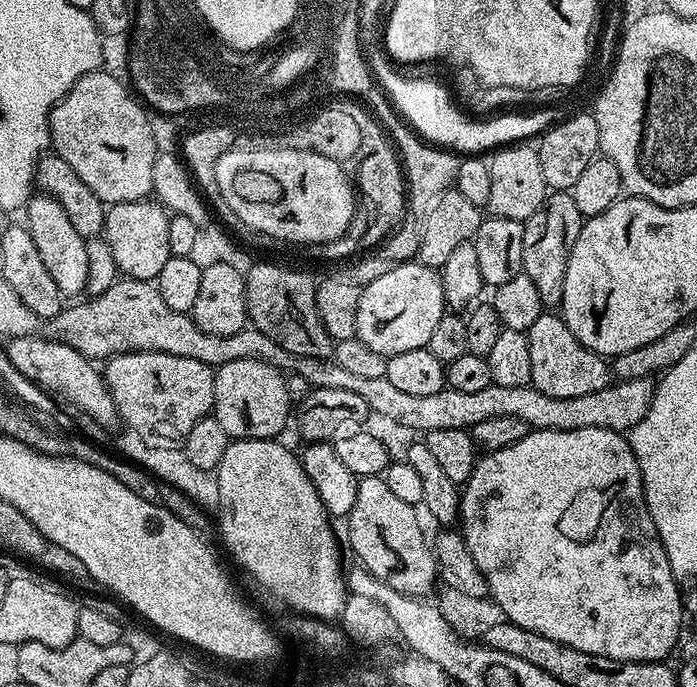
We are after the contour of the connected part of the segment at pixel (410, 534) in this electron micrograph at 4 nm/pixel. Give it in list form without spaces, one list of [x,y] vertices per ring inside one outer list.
[[[362,476],[358,479],[358,494],[354,497],[354,506],[346,517],[348,524],[348,544],[357,556],[359,567],[364,568],[383,584],[389,584],[395,592],[404,596],[424,598],[429,595],[435,584],[438,584],[436,571],[436,553],[433,552],[429,537],[424,537],[424,528],[416,517],[417,509],[411,504],[401,502],[386,486],[383,476]]]

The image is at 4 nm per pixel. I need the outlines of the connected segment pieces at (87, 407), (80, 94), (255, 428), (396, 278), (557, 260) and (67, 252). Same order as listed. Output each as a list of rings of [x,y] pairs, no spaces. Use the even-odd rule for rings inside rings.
[[[40,334],[11,337],[7,341],[6,349],[12,365],[23,376],[29,376],[39,388],[55,394],[61,401],[69,400],[74,407],[81,408],[90,419],[97,420],[100,424],[117,423],[114,398],[110,396],[101,369],[87,356],[83,356],[69,344],[63,344],[60,339],[49,340]]]
[[[98,70],[87,72],[52,108],[51,147],[106,206],[147,200],[153,195],[154,162],[158,151],[148,117],[146,110],[118,106],[118,94],[98,94]]]
[[[239,360],[238,362],[226,362],[225,364],[219,365],[214,372],[216,381],[214,382],[214,402],[212,403],[212,412],[215,415],[218,426],[222,426],[222,430],[226,430],[226,434],[232,440],[270,440],[279,437],[280,431],[284,428],[284,423],[289,423],[290,412],[288,416],[288,407],[290,407],[290,401],[288,399],[288,382],[285,373],[279,368],[270,366],[266,362],[261,360]]]
[[[419,262],[400,264],[362,289],[358,302],[356,339],[370,346],[370,350],[378,350],[378,354],[385,358],[403,354],[406,350],[426,348],[430,334],[434,334],[445,314],[440,272]]]
[[[564,190],[551,193],[539,210],[525,221],[522,272],[534,282],[538,296],[547,309],[557,309],[562,300],[570,250],[581,233],[583,221],[584,217],[575,205],[571,193]]]
[[[43,194],[33,195],[26,205],[28,221],[26,227],[30,238],[34,238],[34,246],[38,246],[38,255],[42,257],[42,262],[46,270],[50,273],[50,278],[54,278],[54,286],[58,286],[61,297],[76,296],[86,289],[86,238],[74,230],[70,222],[70,214],[53,196]]]

